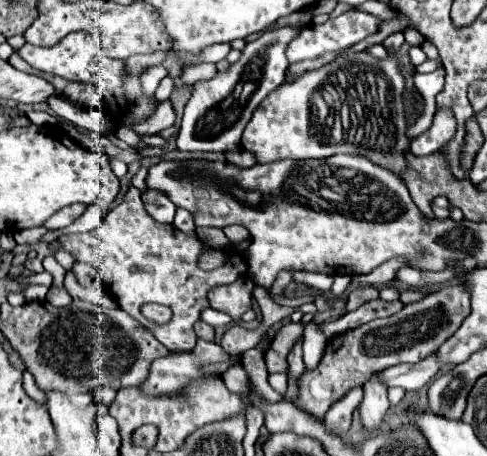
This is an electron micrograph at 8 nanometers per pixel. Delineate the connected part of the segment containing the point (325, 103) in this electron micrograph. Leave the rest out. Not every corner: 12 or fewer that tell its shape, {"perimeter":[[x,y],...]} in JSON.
{"perimeter":[[394,51],[342,55],[258,105],[260,163],[364,155],[406,169]]}

